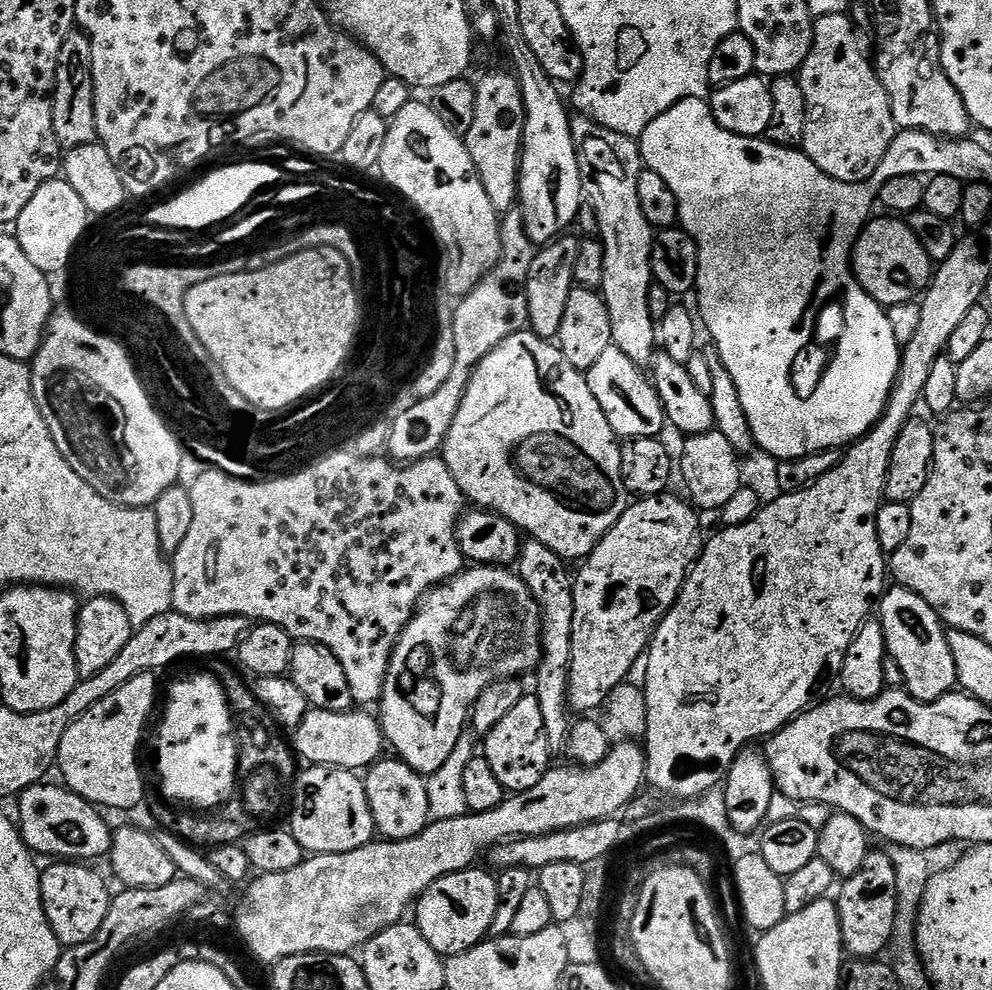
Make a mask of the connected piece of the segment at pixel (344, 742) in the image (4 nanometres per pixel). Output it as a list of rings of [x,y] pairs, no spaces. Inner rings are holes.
[[[312,708],[306,718],[294,729],[294,751],[301,761],[312,766],[364,770],[381,759],[380,751],[386,748],[384,729],[380,721],[368,710],[331,712]]]

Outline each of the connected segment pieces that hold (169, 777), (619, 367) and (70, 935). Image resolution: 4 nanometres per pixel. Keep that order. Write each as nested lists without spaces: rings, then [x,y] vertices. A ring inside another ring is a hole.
[[[188,676],[169,690],[168,705],[164,708],[164,721],[160,724],[160,737],[156,740],[156,768],[160,771],[163,795],[169,801],[191,806],[196,810],[216,810],[219,809],[216,807],[231,794],[232,787],[236,784],[236,776],[238,777],[236,726],[232,723],[232,711],[224,688],[215,676]]]
[[[615,346],[606,349],[598,358],[598,362],[594,362],[594,366],[588,368],[586,375],[590,394],[598,398],[598,406],[602,406],[602,414],[606,414],[606,422],[610,422],[617,437],[661,435],[660,431],[666,428],[666,421],[664,407],[658,398],[656,387],[652,385],[645,371],[639,365],[630,362],[630,358],[622,354],[622,350],[618,350]]]
[[[52,862],[49,868],[41,871],[44,913],[61,945],[74,945],[94,938],[94,934],[98,934],[98,926],[102,926],[106,918],[110,899],[108,884],[92,868],[95,867],[84,862]]]

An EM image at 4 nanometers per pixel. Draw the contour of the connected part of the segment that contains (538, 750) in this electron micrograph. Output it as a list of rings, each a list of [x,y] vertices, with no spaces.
[[[524,695],[518,706],[511,708],[510,714],[506,714],[506,718],[502,718],[502,722],[498,722],[498,726],[494,726],[494,730],[483,737],[482,744],[482,754],[486,762],[490,762],[498,782],[502,782],[505,793],[525,792],[530,790],[530,786],[538,786],[550,767],[550,749],[544,729],[542,706],[538,706],[536,695]]]

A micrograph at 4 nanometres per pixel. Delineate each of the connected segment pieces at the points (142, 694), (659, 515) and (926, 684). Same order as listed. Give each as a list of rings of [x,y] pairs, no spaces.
[[[137,672],[126,686],[118,686],[102,702],[90,706],[62,738],[58,772],[60,768],[63,783],[101,809],[136,808],[145,803],[144,780],[136,765],[136,751],[140,748],[144,723],[156,704],[156,678],[151,672]]]
[[[661,494],[659,496],[645,496],[629,503],[628,509],[614,522],[614,526],[598,542],[598,546],[579,565],[580,573],[575,573],[572,582],[572,593],[574,594],[574,618],[572,619],[572,637],[570,638],[570,666],[568,667],[568,706],[576,714],[592,714],[595,710],[603,709],[608,703],[608,695],[614,690],[614,686],[625,683],[632,672],[632,667],[636,664],[636,659],[645,655],[646,649],[652,639],[652,634],[656,630],[657,624],[663,620],[664,615],[672,609],[674,602],[678,598],[681,586],[688,579],[696,559],[700,557],[701,551],[706,543],[705,533],[700,533],[700,520],[697,509],[693,507],[687,499],[672,496],[673,494]]]
[[[892,586],[885,591],[878,604],[878,619],[888,647],[888,656],[898,666],[901,676],[904,679],[902,688],[909,696],[919,700],[922,704],[932,704],[946,693],[957,687],[956,663],[948,649],[948,632],[942,623],[940,616],[932,607],[918,594],[899,586]]]

